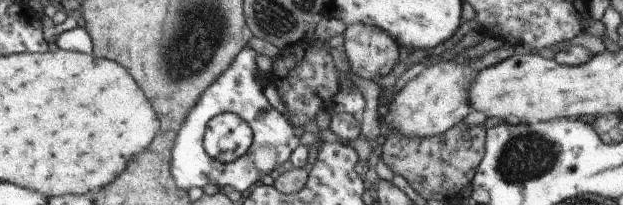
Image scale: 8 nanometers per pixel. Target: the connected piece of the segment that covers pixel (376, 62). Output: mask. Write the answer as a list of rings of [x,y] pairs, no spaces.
[[[349,24],[341,36],[351,73],[365,81],[386,76],[404,56],[393,38],[370,25]]]

